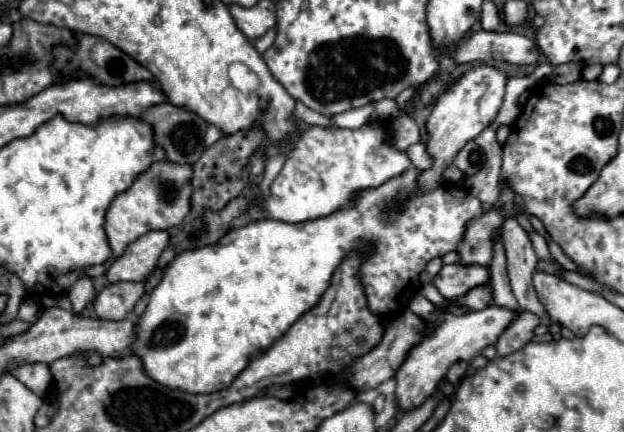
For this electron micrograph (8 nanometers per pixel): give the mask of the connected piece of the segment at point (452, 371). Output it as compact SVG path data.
M456 361L450 369L448 369L448 373L446 373L446 379L450 381L450 383L460 383L460 379L464 377L464 373L466 373L466 369L468 369L468 363L466 361Z

